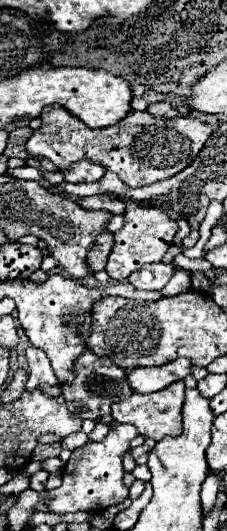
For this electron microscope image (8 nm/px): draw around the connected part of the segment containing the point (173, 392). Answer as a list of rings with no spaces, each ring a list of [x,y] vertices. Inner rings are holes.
[[[183,381],[171,383],[163,391],[155,391],[153,395],[131,395],[123,401],[123,417],[115,417],[119,423],[133,423],[143,437],[151,437],[159,441],[165,435],[179,435],[181,433],[181,407],[185,401],[185,385]]]

